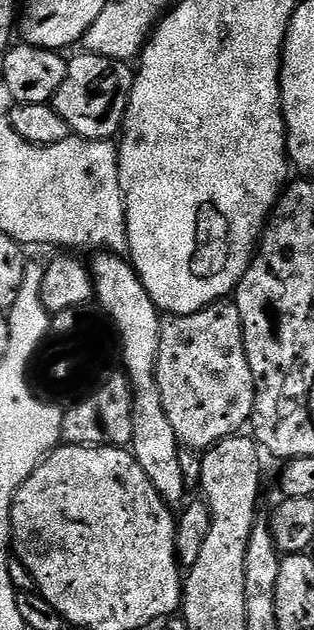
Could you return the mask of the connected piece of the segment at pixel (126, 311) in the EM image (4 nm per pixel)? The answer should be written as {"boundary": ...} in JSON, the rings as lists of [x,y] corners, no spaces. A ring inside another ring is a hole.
{"boundary":[[[101,251],[94,257],[97,258],[91,261],[91,272],[95,297],[98,302],[101,300],[100,308],[107,314],[108,320],[117,324],[121,349],[125,352],[123,369],[133,384],[133,458],[139,463],[139,467],[143,467],[147,479],[151,479],[155,491],[159,491],[165,504],[170,507],[180,506],[186,500],[187,493],[187,487],[183,483],[183,471],[179,468],[179,451],[182,446],[167,419],[167,411],[163,411],[163,399],[159,399],[157,386],[162,314],[151,295],[147,295],[136,269],[124,256]]]}

